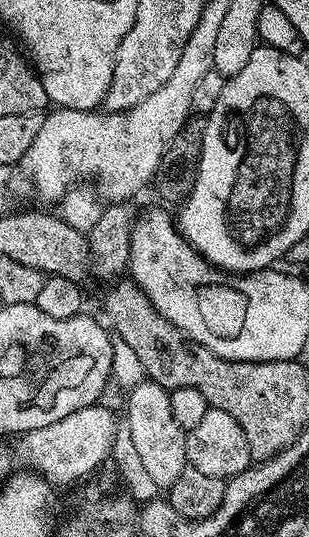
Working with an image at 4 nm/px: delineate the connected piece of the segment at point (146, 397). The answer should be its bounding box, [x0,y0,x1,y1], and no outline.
[126,381,189,489]

